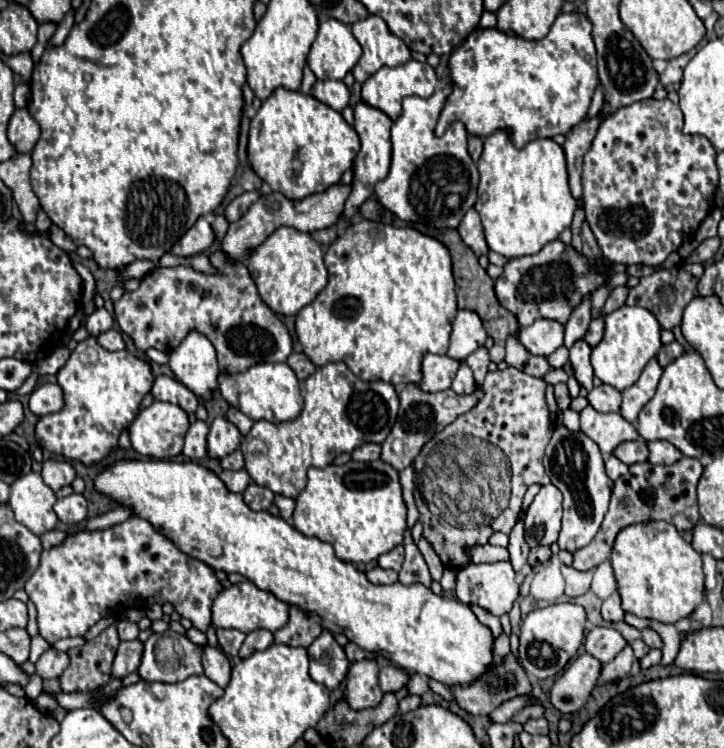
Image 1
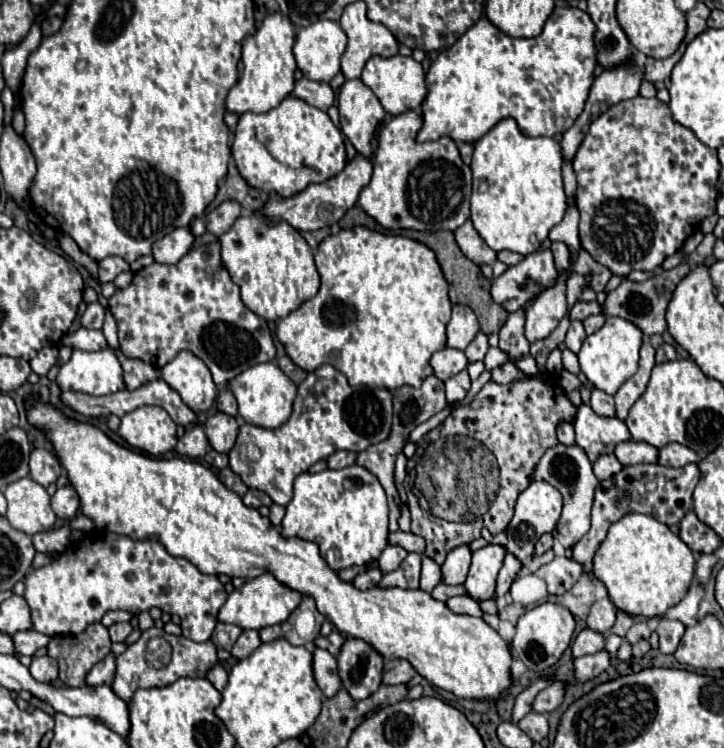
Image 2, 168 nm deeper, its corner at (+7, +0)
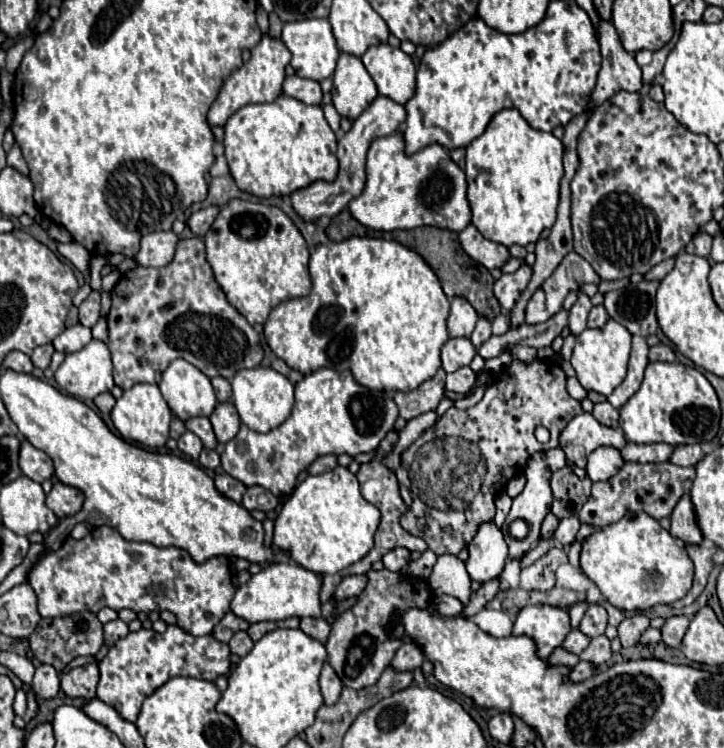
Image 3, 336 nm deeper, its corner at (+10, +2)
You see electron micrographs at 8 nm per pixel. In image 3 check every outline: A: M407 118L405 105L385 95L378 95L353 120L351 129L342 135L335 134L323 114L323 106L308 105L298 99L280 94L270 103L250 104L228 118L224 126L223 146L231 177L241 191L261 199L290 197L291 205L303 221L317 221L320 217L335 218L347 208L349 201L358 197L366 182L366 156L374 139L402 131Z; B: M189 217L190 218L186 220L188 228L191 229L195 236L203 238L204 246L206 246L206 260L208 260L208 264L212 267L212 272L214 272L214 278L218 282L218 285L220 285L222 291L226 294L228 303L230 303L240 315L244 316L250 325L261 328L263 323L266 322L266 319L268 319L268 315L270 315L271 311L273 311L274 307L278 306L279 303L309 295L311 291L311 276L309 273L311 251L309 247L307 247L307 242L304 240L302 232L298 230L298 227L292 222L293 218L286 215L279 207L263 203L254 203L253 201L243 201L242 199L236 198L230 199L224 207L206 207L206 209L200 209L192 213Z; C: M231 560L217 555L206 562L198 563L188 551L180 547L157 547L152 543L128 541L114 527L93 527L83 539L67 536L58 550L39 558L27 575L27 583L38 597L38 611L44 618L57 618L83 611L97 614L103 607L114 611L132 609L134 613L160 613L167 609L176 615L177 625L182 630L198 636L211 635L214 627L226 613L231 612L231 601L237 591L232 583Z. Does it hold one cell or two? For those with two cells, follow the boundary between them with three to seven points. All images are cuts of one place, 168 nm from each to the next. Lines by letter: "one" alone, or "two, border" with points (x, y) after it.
A: two, border (338, 136), (338, 171), (335, 179), (314, 180), (289, 196)
B: two, border (221, 207), (212, 222), (203, 237)
C: one

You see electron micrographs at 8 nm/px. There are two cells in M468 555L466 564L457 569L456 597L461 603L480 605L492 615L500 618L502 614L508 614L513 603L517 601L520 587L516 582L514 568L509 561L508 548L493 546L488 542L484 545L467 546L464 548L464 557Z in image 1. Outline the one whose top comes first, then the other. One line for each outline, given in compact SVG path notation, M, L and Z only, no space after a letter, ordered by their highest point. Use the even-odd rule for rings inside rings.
M488 542L484 545L467 546L464 548L464 557L468 555L467 563L493 563L495 561L509 561L508 548L493 546Z
M495 561L493 563L462 564L457 569L456 597L461 603L480 605L492 615L500 618L502 614L508 614L513 603L517 601L520 594L520 587L516 582L514 568L510 561Z

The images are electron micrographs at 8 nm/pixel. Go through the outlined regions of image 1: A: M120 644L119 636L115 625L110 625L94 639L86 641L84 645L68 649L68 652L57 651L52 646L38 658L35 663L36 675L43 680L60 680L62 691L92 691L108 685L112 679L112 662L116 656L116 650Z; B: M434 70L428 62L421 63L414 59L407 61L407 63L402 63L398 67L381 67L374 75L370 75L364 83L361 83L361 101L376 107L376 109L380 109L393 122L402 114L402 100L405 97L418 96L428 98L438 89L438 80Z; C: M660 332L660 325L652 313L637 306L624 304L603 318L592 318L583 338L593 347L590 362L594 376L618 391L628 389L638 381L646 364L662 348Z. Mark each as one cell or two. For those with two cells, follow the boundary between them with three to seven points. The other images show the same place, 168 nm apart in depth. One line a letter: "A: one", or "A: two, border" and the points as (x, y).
A: two, border (67, 653), (68, 664), (59, 677)
B: one
C: two, border (603, 318), (604, 330), (602, 338), (593, 348)

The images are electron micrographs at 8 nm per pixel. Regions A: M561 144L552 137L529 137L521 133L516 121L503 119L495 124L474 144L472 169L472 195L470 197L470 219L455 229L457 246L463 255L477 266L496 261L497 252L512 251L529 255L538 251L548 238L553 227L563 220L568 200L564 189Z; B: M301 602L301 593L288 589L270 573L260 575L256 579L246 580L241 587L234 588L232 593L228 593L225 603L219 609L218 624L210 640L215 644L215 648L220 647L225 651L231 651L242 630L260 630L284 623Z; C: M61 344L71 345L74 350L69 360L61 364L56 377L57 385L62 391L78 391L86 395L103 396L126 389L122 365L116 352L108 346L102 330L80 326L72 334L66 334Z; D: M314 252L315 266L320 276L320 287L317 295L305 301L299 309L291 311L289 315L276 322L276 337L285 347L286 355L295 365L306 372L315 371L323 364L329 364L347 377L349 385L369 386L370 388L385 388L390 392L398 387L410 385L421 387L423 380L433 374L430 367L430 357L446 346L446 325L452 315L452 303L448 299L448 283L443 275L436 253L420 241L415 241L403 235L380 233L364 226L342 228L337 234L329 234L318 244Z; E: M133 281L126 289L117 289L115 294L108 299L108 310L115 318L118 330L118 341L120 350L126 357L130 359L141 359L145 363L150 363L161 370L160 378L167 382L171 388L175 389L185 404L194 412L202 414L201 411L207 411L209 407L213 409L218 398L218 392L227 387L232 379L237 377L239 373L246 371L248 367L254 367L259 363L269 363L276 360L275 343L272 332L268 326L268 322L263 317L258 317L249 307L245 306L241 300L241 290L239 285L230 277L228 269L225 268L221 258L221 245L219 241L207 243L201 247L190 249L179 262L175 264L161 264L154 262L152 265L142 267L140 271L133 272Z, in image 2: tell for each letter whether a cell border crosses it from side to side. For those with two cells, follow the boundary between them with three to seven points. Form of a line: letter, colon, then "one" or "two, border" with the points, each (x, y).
A: two, border (470, 219), (481, 239), (496, 252)
B: two, border (218, 622), (236, 624), (241, 630)
C: two, border (108, 346), (91, 351), (80, 348), (73, 349)
D: one
E: two, border (160, 368), (181, 350), (188, 349), (204, 363), (214, 385), (219, 390)

